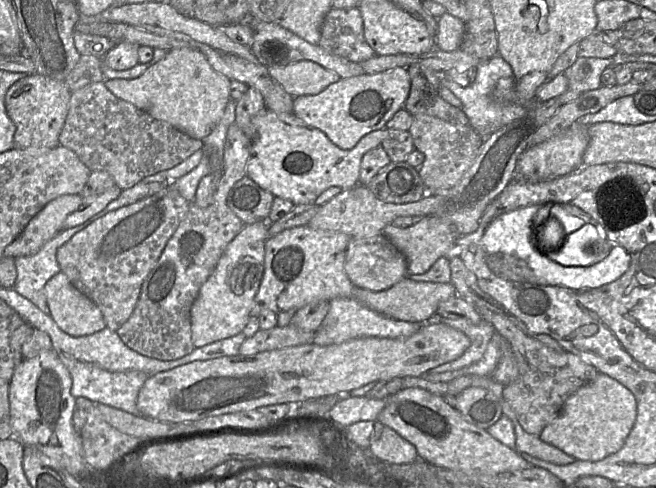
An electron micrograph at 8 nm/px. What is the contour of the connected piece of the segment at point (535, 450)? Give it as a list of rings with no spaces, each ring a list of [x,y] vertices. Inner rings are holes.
[[[510,419],[516,435],[516,448],[519,453],[526,453],[538,459],[551,462],[557,465],[567,465],[577,459],[566,454],[559,448],[543,442],[539,436],[527,433],[517,419]]]

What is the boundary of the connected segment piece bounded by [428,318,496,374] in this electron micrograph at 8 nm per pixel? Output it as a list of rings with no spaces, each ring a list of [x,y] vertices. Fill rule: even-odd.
[[[443,318],[441,322],[468,336],[470,345],[468,349],[457,359],[432,368],[428,373],[439,374],[459,370],[478,362],[496,333],[494,327],[483,320],[480,324],[472,324],[465,320]]]

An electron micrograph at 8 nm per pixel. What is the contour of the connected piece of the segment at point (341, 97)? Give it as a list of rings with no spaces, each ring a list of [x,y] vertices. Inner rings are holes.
[[[404,67],[341,78],[319,94],[294,97],[293,113],[306,124],[321,130],[340,149],[350,150],[364,135],[385,128],[394,114],[404,107],[410,86],[409,74]]]

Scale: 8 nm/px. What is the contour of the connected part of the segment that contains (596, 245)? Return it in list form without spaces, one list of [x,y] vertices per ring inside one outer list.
[[[596,221],[584,224],[581,228],[566,235],[563,243],[563,248],[558,253],[553,253],[546,250],[545,245],[540,245],[542,241],[542,226],[537,228],[537,235],[534,231],[534,239],[537,241],[538,249],[547,258],[550,258],[563,266],[591,266],[603,260],[612,248],[612,243],[608,240],[607,234],[603,226]]]

